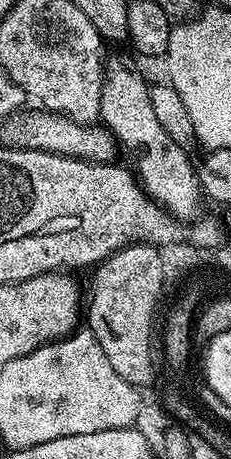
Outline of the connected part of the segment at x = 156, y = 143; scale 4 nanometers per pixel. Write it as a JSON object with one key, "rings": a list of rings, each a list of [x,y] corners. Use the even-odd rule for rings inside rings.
{"rings":[[[112,67],[107,71],[101,98],[101,123],[121,145],[141,150],[136,172],[145,192],[177,219],[193,219],[202,199],[199,173],[190,162],[189,151],[170,138],[156,117],[148,116],[148,105],[149,87],[140,73]]]}

